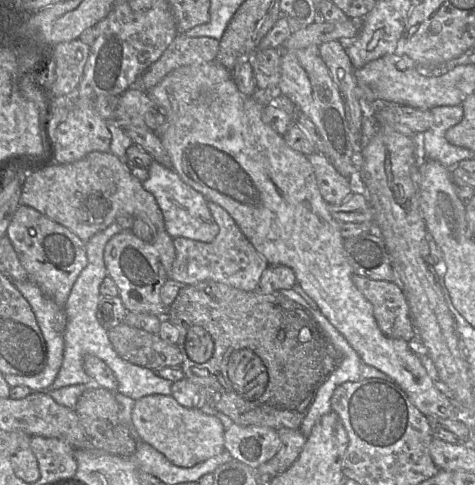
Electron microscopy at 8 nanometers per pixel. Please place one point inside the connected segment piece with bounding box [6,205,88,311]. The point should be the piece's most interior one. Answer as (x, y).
(53, 257)

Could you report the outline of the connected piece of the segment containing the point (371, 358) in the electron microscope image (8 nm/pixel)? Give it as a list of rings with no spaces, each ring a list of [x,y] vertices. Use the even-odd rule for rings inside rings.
[[[216,61],[179,67],[165,76],[157,85],[149,89],[147,91],[147,95],[155,103],[158,111],[165,118],[163,124],[158,126],[157,134],[171,158],[172,169],[175,170],[180,178],[186,184],[200,192],[208,201],[214,202],[225,209],[234,219],[243,234],[252,243],[255,249],[265,258],[269,265],[286,265],[294,271],[296,283],[298,283],[304,292],[316,302],[318,310],[344,336],[350,346],[357,352],[363,363],[373,366],[388,375],[393,380],[393,382],[396,383],[407,394],[410,401],[425,416],[438,416],[442,418],[457,417],[459,411],[457,405],[452,400],[448,392],[443,387],[441,387],[437,380],[433,379],[429,375],[427,363],[423,362],[421,357],[410,348],[407,341],[403,339],[387,337],[380,330],[374,317],[371,303],[355,286],[352,280],[354,272],[345,255],[345,239],[340,233],[340,223],[346,222],[338,222],[330,214],[329,204],[323,199],[320,193],[314,173],[314,168],[308,157],[289,147],[282,135],[277,133],[271,126],[263,122],[262,111],[264,104],[259,102],[253,96],[249,97],[242,94],[233,79],[232,72]]]

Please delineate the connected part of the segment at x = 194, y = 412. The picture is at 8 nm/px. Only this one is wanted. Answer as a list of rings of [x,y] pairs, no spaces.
[[[153,394],[135,400],[131,428],[135,436],[165,455],[174,465],[191,467],[224,450],[224,431],[222,422],[198,408],[180,405],[172,395]]]

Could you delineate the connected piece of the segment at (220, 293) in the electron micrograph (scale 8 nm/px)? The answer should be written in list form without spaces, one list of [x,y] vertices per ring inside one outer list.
[[[203,281],[185,285],[167,309],[167,318],[178,328],[179,339],[177,346],[182,354],[181,370],[184,378],[194,383],[200,391],[202,402],[208,403],[214,409],[228,416],[235,424],[242,426],[267,426],[276,429],[298,429],[314,399],[318,387],[330,376],[341,362],[341,353],[334,347],[331,340],[314,318],[315,309],[307,309],[288,299],[280,292],[264,294],[256,291],[244,291],[223,283]]]

